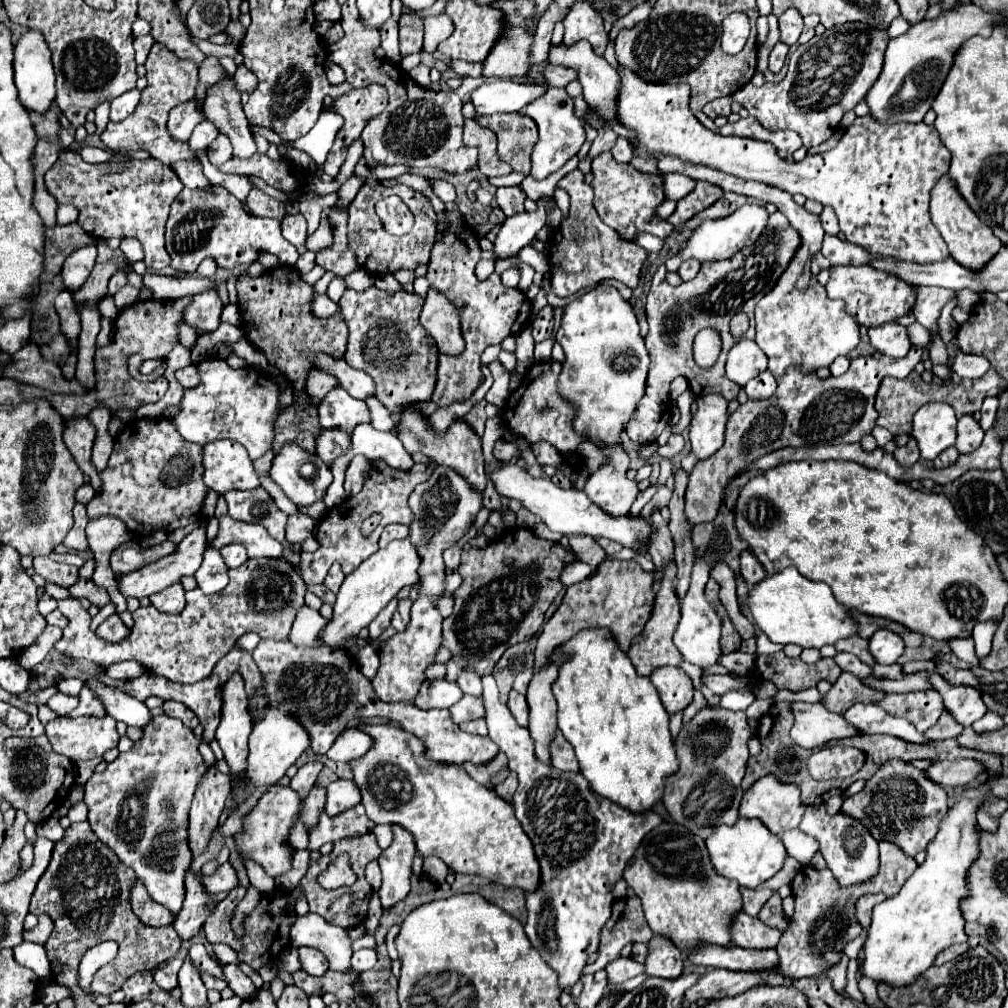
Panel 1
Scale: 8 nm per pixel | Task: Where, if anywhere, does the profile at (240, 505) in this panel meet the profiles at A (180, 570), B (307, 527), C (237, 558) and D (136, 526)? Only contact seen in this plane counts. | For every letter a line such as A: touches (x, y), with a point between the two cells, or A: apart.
A: apart
B: touches (285, 528)
C: apart
D: apart

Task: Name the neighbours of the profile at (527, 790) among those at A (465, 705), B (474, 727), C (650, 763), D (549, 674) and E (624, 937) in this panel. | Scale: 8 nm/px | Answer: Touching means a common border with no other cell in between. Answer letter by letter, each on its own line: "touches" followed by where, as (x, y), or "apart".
A: touches (482, 706)
B: touches (486, 725)
C: touches (610, 799)
D: touches (534, 749)
E: touches (601, 934)

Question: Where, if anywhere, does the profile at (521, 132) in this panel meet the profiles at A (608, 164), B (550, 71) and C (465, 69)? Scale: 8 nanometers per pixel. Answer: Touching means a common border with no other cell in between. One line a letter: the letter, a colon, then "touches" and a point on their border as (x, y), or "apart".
A: apart
B: apart
C: apart

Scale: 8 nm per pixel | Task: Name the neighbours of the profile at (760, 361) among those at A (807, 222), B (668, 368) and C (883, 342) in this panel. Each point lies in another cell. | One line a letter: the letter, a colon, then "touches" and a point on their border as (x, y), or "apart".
A: touches (763, 352)
B: touches (724, 367)
C: apart

